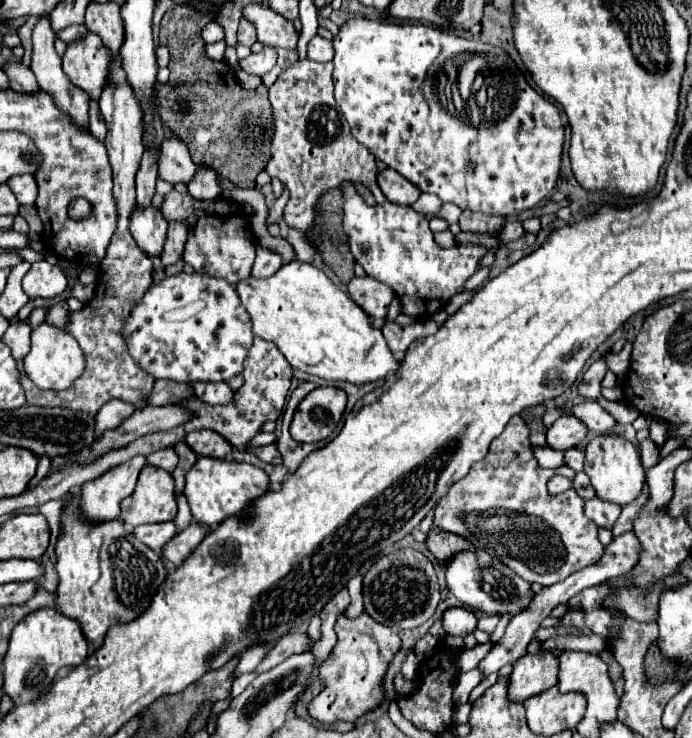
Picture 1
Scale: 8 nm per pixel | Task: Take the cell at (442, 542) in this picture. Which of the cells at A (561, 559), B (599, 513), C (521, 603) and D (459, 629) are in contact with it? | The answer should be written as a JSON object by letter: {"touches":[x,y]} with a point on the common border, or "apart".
{"A":{"touches":[456,534]},"B":"apart","C":{"touches":[460,553]},"D":"apart"}

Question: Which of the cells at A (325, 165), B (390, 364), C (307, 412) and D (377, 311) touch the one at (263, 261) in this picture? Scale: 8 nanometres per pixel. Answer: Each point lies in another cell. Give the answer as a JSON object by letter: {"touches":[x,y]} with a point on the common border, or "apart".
{"A":"apart","B":{"touches":[267,276]},"C":"apart","D":"apart"}

